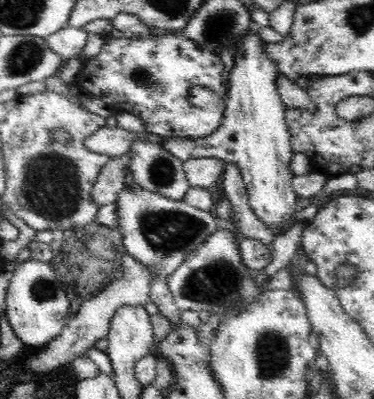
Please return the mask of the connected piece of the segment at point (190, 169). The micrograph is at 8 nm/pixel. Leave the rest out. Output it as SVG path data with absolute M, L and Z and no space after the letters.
M201 157L184 161L184 172L191 186L213 187L223 175L227 161L218 157Z

